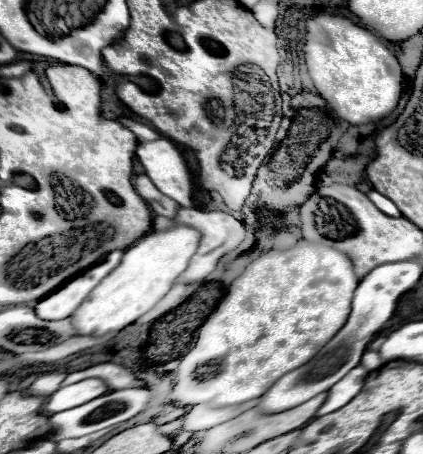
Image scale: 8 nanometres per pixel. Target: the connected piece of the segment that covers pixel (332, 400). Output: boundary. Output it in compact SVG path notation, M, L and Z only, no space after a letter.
M355 366L343 380L339 380L331 390L329 390L329 396L325 400L325 404L317 410L315 416L325 416L325 414L331 414L339 408L343 408L345 404L349 404L363 388L365 384L365 378L367 378L369 370L365 366Z

